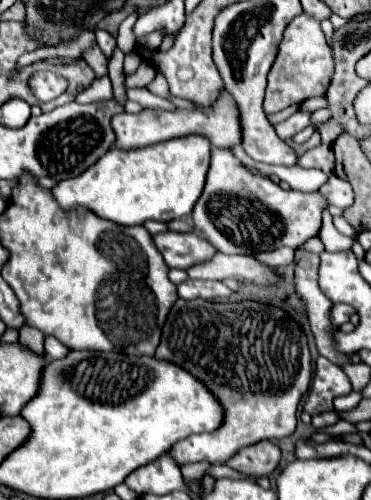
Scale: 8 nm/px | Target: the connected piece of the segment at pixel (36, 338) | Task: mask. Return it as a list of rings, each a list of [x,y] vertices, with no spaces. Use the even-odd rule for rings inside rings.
[[[23,326],[21,328],[21,346],[25,346],[27,350],[35,352],[35,354],[45,354],[43,352],[43,332],[39,332],[37,328],[31,328],[31,326]]]

